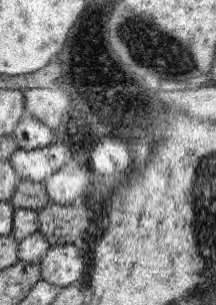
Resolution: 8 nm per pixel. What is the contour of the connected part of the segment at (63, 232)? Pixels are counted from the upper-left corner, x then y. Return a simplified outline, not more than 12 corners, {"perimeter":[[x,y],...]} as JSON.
{"perimeter":[[51,200],[38,209],[39,230],[61,246],[81,238],[87,210]]}

